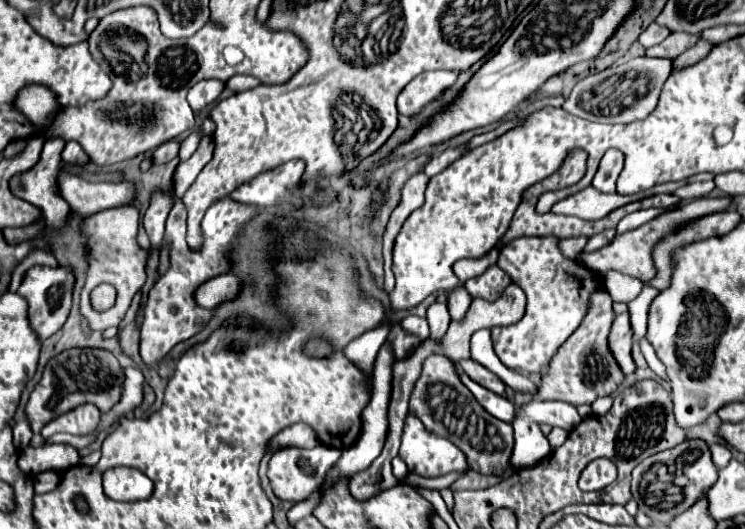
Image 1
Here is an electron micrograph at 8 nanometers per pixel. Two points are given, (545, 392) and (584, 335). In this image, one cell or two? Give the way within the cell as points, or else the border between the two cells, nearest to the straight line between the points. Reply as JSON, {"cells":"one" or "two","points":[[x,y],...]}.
{"cells":"one","points":[[556,377]]}

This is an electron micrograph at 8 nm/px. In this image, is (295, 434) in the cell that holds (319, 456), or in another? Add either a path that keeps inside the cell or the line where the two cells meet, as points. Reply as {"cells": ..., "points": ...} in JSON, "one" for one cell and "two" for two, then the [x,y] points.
{"cells":"two","points":[[274,451],[285,446],[313,449],[314,447],[322,445]]}

